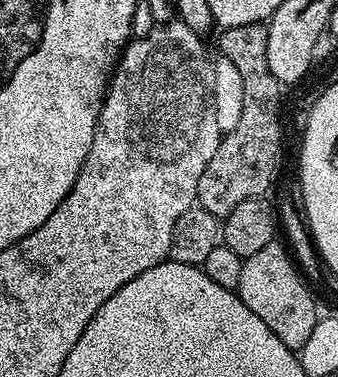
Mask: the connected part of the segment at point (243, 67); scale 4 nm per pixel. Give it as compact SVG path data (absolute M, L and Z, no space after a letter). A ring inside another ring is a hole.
M256 22L242 26L226 26L221 33L221 54L229 58L231 65L237 69L241 77L241 115L233 126L233 131L222 137L219 148L215 148L215 156L203 168L203 176L197 181L196 205L211 212L218 220L224 220L243 200L260 198L268 195L269 185L277 178L277 169L281 166L281 90L282 83L271 76L269 65L265 60L265 45L267 44L268 25Z

